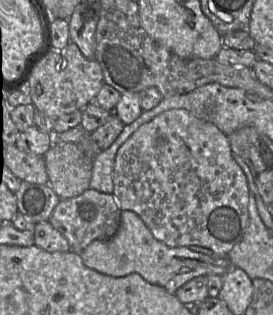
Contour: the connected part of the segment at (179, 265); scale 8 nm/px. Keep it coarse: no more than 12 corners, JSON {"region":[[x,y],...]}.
{"region":[[122,210],[116,234],[92,241],[84,264],[102,274],[140,274],[170,293],[198,276],[234,268],[157,240]]}

